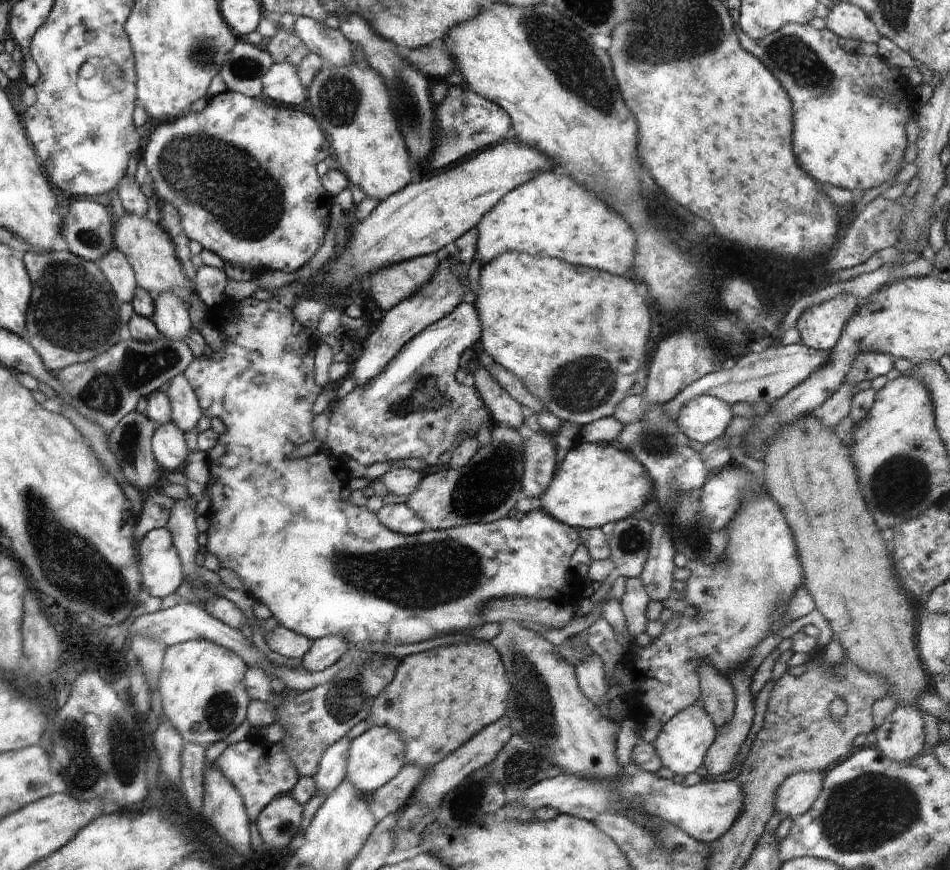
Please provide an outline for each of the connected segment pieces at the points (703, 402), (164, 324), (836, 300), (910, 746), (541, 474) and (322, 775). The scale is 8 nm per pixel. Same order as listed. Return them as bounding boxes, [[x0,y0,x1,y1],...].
[[677,395,732,444],[152,292,192,341],[796,292,859,353],[875,703,927,761],[517,426,556,499],[313,737,352,797]]

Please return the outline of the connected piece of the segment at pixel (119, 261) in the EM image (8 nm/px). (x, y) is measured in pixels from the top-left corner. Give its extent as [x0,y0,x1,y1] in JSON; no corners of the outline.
[98,248,137,304]

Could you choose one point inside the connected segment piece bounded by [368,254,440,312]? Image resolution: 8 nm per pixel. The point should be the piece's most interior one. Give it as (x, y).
(389, 286)

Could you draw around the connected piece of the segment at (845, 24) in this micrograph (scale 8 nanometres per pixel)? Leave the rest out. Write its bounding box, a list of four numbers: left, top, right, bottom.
[825,2,881,44]

